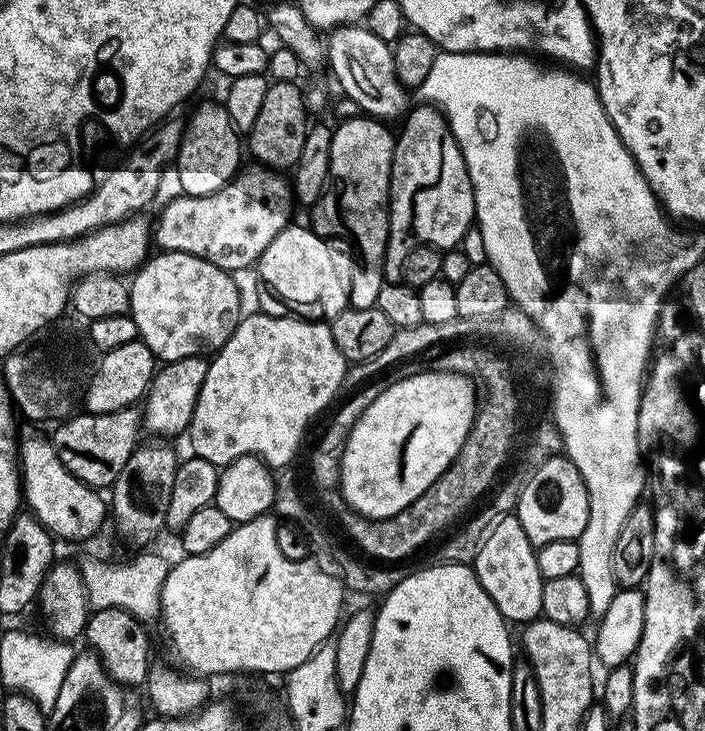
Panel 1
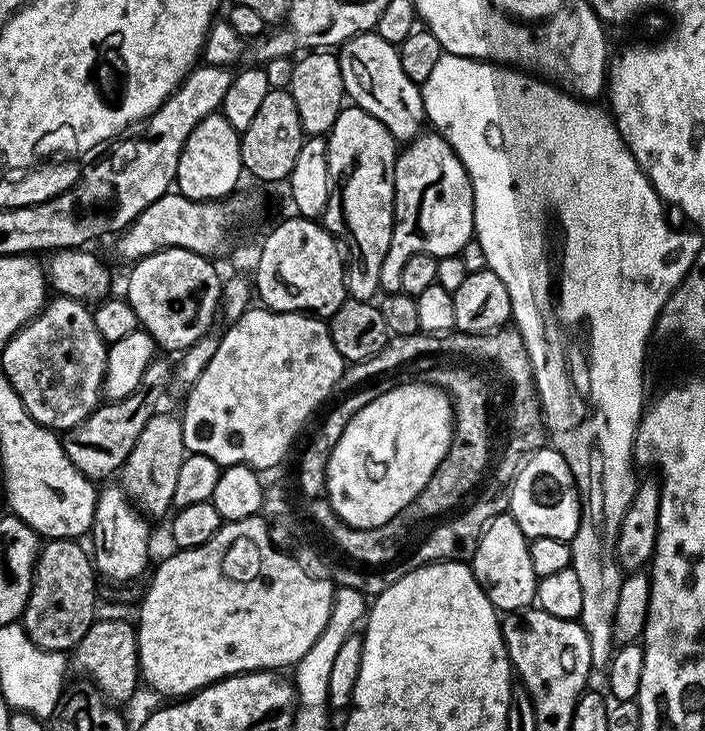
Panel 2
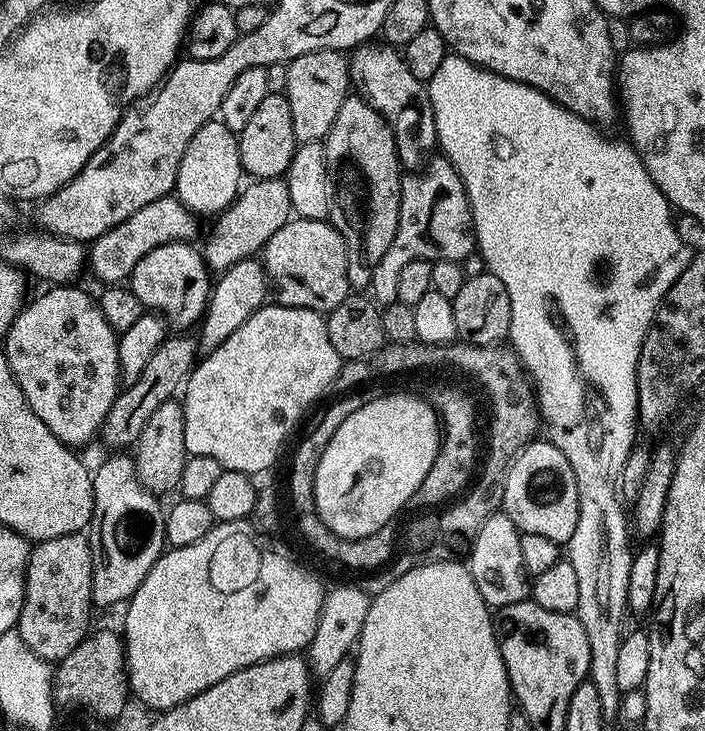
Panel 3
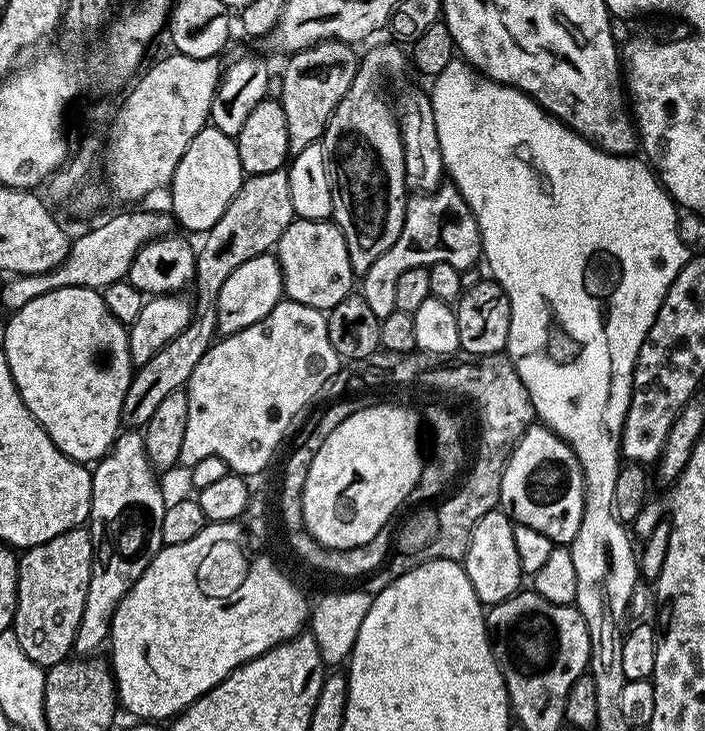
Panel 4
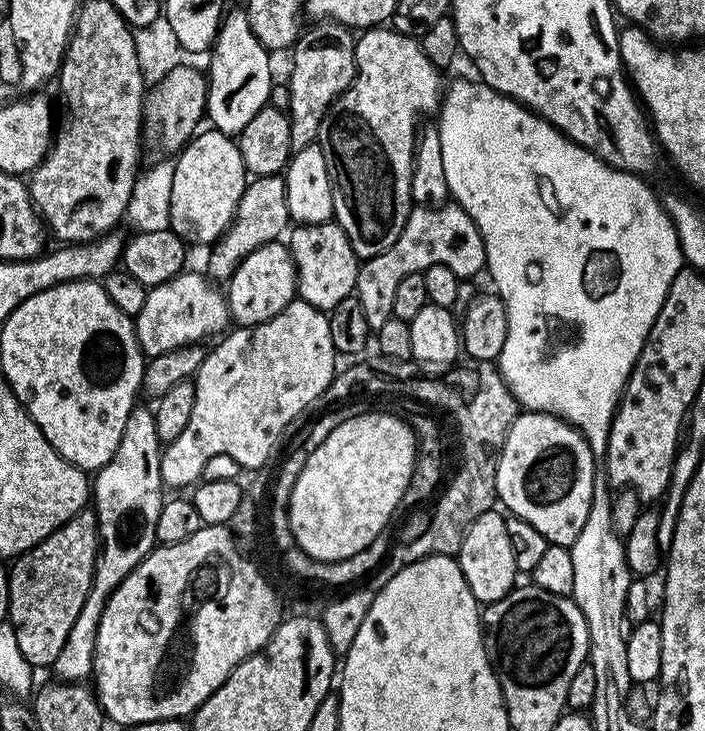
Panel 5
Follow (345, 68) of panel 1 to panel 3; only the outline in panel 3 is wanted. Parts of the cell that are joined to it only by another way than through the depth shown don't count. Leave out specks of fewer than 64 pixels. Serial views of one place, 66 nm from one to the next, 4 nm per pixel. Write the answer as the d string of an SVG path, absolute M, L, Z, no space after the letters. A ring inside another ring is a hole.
M361 45L349 59L351 81L359 95L387 122L395 134L396 153L401 167L408 172L419 171L428 160L430 150L437 147L433 104L425 81L412 74L401 53L391 45Z

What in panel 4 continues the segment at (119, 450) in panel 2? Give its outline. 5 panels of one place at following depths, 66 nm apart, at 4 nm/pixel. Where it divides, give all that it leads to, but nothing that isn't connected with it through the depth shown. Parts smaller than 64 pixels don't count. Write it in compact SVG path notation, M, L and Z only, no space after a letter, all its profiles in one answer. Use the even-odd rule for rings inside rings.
M208 306L201 312L199 309L198 314L193 315L191 323L186 326L186 330L182 330L182 334L170 338L170 342L162 346L162 350L158 350L154 358L150 358L150 362L141 364L135 369L130 382L130 390L126 390L126 402L122 406L123 423L129 429L143 429L144 425L150 422L150 414L154 414L162 398L166 398L166 394L183 389L187 385L190 374L194 374L194 366L198 366L206 350L212 347L216 335L215 307Z

